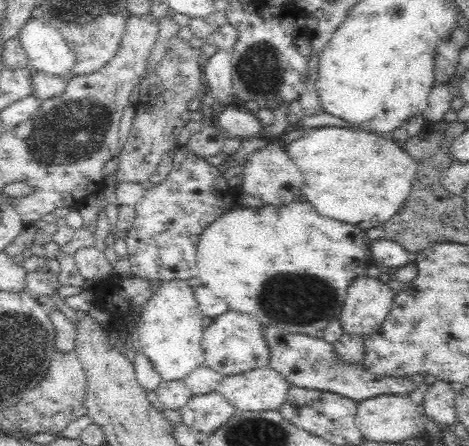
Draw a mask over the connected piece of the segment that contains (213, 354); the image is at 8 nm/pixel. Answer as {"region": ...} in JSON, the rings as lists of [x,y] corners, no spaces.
{"region":[[[229,310],[217,316],[204,329],[201,347],[205,365],[224,377],[270,366],[271,349],[264,336],[263,325],[246,313]]]}

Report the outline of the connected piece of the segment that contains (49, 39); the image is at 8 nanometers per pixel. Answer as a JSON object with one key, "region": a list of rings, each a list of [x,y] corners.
{"region":[[[42,16],[31,17],[25,22],[24,27],[19,31],[18,42],[27,55],[29,68],[54,76],[61,76],[66,81],[73,77],[70,75],[70,71],[76,61],[74,54],[60,32],[46,23]]]}

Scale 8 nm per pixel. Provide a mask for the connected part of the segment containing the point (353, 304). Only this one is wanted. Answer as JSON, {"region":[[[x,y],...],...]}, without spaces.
{"region":[[[355,278],[348,287],[339,323],[347,335],[367,337],[377,331],[392,309],[395,293],[379,279]]]}

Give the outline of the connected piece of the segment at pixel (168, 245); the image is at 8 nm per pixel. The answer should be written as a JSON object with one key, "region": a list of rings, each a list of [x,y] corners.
{"region":[[[182,146],[181,149],[177,150],[173,156],[172,169],[164,180],[156,184],[150,184],[144,187],[144,194],[142,198],[135,204],[135,219],[131,228],[125,232],[125,242],[127,243],[127,254],[126,258],[130,261],[131,269],[134,278],[140,278],[150,282],[152,280],[168,281],[168,280],[192,280],[198,274],[197,270],[197,246],[199,243],[200,235],[202,231],[209,225],[212,224],[217,218],[224,216],[227,212],[230,212],[235,208],[234,194],[232,190],[226,186],[226,178],[223,174],[216,170],[216,167],[206,163],[203,157],[194,155],[194,153],[188,151],[186,147]]]}

